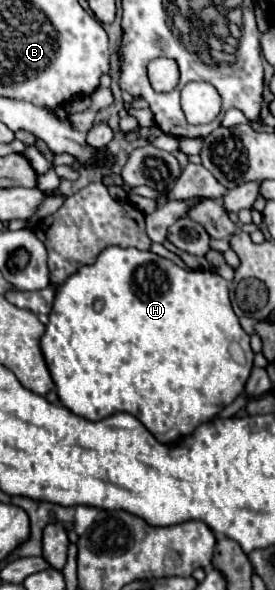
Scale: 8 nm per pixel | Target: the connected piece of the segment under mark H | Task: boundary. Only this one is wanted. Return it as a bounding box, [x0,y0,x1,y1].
[41,247,253,443]

